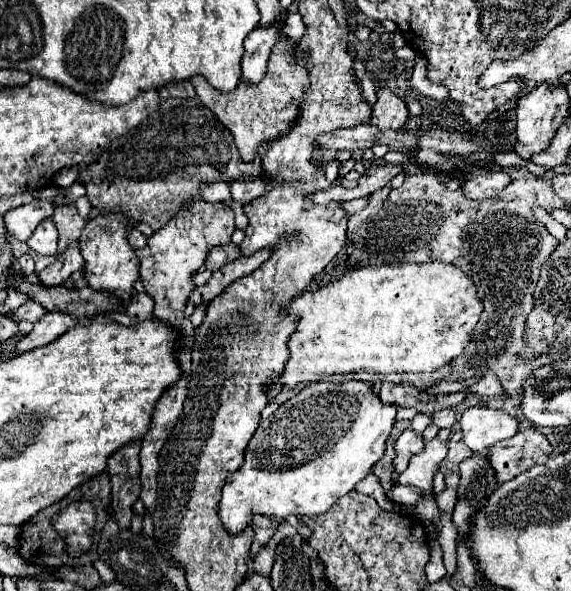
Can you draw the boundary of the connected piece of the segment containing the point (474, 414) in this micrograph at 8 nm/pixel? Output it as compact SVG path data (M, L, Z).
M485 405L465 409L459 423L463 431L463 443L471 451L485 451L495 441L513 437L519 429L519 421L515 415Z

